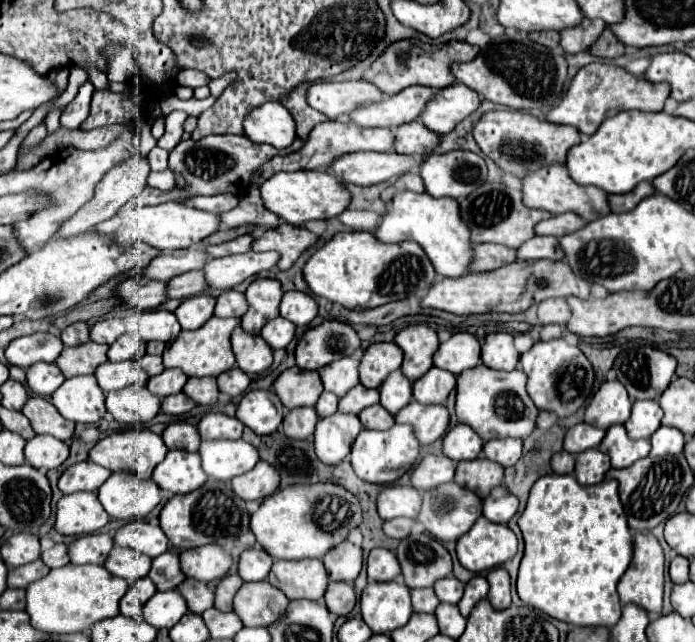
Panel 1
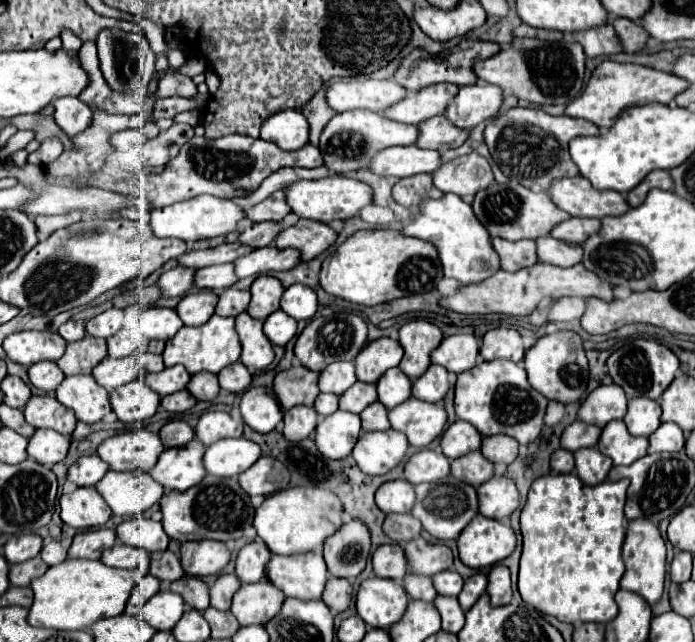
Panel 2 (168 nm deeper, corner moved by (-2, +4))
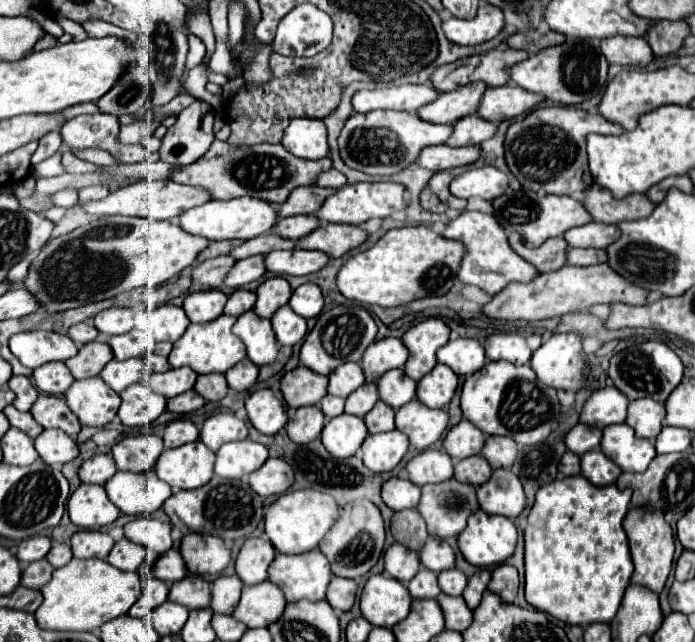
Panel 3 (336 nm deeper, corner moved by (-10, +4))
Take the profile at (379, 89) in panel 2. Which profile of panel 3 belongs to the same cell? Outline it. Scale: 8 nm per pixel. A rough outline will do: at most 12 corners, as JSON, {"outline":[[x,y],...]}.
{"outline":[[429,85],[361,89],[353,109],[417,111],[439,93]]}

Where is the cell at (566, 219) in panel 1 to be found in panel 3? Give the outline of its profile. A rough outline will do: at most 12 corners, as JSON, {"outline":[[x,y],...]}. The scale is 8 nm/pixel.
{"outline":[[587,223],[569,229],[571,247],[605,249],[619,239],[617,225]]}

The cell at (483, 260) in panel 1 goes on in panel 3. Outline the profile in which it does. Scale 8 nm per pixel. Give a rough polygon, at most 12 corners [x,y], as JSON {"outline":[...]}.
{"outline":[[511,233],[509,245],[539,273],[559,269],[565,263],[563,237],[547,239],[529,249],[519,233]]}

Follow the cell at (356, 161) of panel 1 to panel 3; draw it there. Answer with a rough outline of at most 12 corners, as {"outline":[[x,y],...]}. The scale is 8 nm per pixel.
{"outline":[[479,145],[421,149],[415,165],[431,171],[469,165]]}

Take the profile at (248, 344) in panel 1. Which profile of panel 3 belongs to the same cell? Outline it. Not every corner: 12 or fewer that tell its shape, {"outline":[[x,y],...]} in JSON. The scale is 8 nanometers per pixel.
{"outline":[[247,311],[233,325],[257,367],[277,359],[269,319]]}

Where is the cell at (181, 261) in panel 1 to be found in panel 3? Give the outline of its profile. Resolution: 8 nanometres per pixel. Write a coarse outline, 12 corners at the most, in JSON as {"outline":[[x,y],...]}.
{"outline":[[259,235],[231,249],[229,255],[245,259],[275,249],[295,249],[295,241]]}

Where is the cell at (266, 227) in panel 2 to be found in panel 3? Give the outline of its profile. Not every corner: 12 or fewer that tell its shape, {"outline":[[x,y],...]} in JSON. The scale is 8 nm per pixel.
{"outline":[[315,215],[279,219],[271,233],[301,239],[317,227]]}

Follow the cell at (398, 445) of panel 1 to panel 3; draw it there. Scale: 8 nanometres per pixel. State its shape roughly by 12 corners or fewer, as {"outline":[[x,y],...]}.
{"outline":[[395,429],[367,435],[361,453],[367,469],[395,469],[409,437]]}

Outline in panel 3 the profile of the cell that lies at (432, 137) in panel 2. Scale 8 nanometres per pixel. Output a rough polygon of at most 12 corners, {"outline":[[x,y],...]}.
{"outline":[[477,115],[453,123],[445,145],[479,145],[493,137],[497,125]]}

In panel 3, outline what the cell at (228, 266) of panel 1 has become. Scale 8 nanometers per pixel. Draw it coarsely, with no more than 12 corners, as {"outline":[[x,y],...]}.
{"outline":[[271,251],[265,269],[309,275],[325,267],[321,251]]}

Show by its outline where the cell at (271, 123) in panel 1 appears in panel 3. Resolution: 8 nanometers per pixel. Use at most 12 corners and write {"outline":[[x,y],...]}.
{"outline":[[293,119],[283,147],[301,159],[329,153],[321,119]]}

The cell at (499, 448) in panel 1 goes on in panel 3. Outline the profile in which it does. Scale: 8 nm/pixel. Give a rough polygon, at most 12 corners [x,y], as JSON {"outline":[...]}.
{"outline":[[487,437],[481,455],[493,469],[511,469],[517,443]]}

